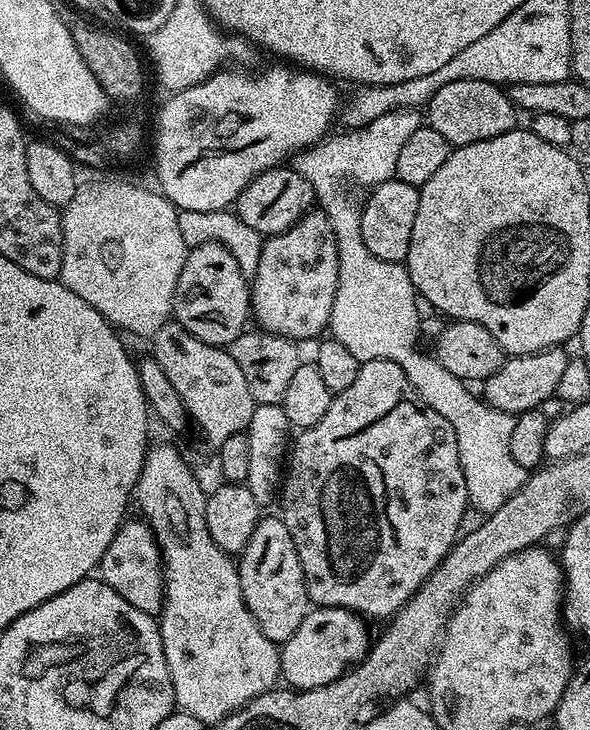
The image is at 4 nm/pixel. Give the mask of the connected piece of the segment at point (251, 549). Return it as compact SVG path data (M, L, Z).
M265 515L254 526L250 542L246 542L244 551L239 553L238 567L242 598L250 614L254 614L254 622L258 622L262 634L266 634L270 642L283 646L307 618L310 601L302 562L298 562L298 550L294 550L294 538L290 538L290 530L286 530L279 515Z

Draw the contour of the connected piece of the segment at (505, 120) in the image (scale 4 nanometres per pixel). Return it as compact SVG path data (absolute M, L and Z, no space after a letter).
M459 80L442 86L426 106L427 127L438 130L450 146L498 138L498 134L506 134L517 127L516 116L518 109L501 85L477 80Z

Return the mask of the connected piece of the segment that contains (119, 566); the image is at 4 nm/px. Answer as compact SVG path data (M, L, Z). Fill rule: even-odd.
M125 519L114 534L114 542L110 542L106 554L102 554L100 559L98 576L118 594L122 594L130 606L138 606L138 610L156 616L164 607L164 565L152 529L143 519L135 519Z

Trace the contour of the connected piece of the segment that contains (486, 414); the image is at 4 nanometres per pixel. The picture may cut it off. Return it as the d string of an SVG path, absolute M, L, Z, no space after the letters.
M401 110L382 114L382 118L374 118L361 128L351 130L340 130L340 133L329 135L318 144L303 151L296 152L294 156L294 167L298 174L302 174L310 182L310 186L316 191L316 198L319 207L330 218L330 226L334 230L334 242L338 244L338 290L334 294L334 306L332 307L332 322L330 325L331 335L354 358L360 361L366 360L389 360L394 362L410 378L410 386L450 426L454 426L454 434L458 438L458 454L460 455L460 465L462 474L466 478L468 487L468 502L473 509L477 508L480 514L487 514L498 510L502 502L506 502L508 496L512 496L523 486L526 479L526 470L514 462L514 457L510 454L510 434L514 431L516 416L510 412L503 412L497 408L490 408L484 403L479 395L471 392L469 385L463 380L454 378L442 362L436 360L435 355L423 352L416 348L416 335L419 334L420 312L416 309L418 304L418 293L412 285L412 279L404 264L386 262L382 258L374 258L370 250L366 250L366 242L362 242L362 222L360 221L361 201L356 201L356 196L352 193L352 184L368 184L375 186L393 179L398 166L398 154L402 146L414 135L414 130L422 126L422 116L416 110Z

